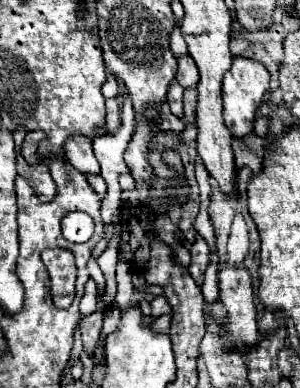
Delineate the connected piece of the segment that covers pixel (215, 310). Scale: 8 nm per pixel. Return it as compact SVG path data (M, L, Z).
M216 301L213 304L205 305L204 312L208 312L210 318L216 320L220 324L225 322L227 312L222 303Z

